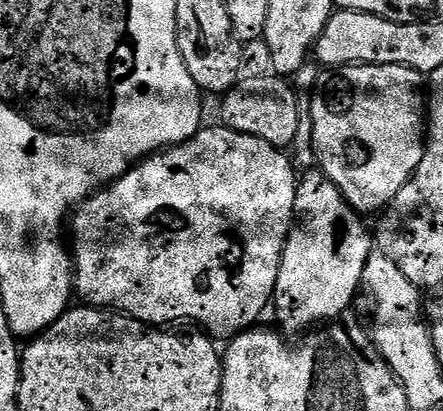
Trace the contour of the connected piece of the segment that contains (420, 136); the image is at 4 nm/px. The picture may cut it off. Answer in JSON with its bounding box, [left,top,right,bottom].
[312,66,426,216]

